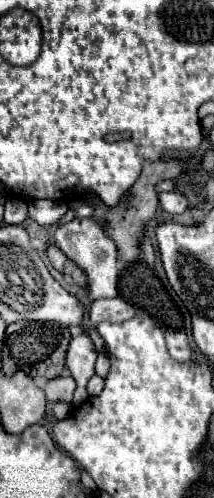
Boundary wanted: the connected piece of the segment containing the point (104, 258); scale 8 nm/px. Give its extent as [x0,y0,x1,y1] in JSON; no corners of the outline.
[54,218,118,298]

